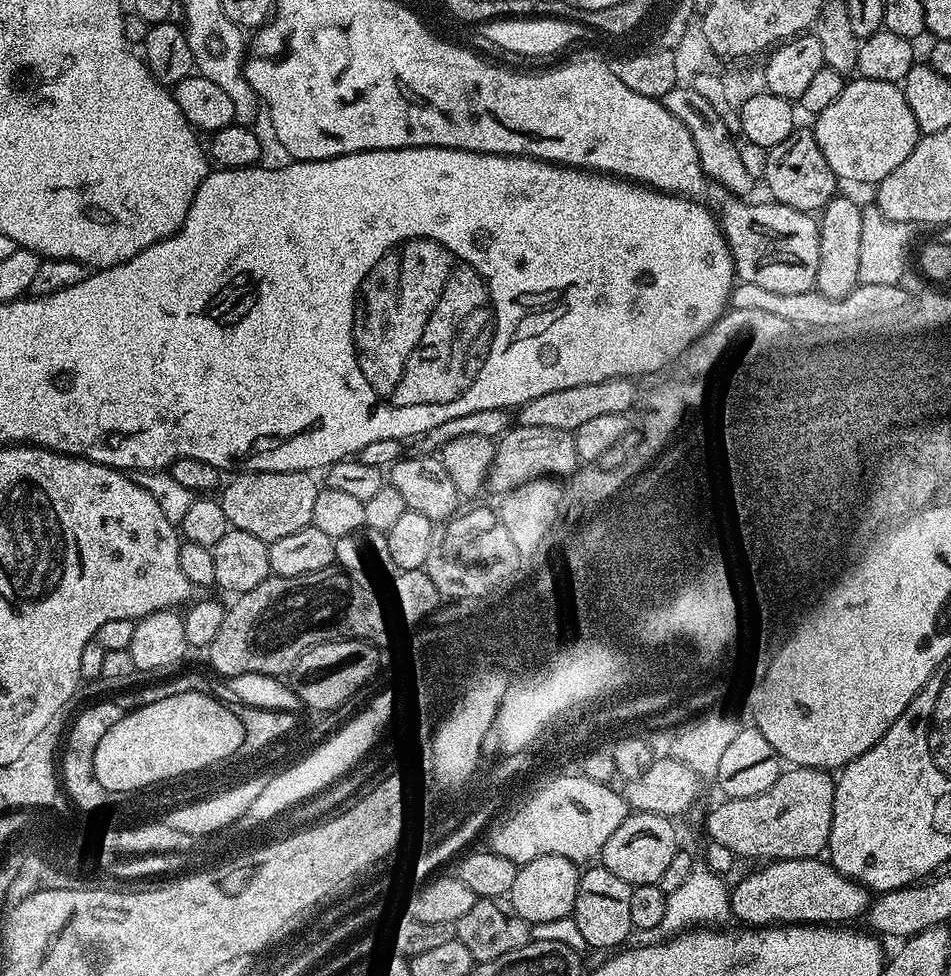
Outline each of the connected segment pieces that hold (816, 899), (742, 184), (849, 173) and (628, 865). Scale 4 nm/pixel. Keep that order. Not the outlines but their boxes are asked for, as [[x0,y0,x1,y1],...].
[[730,858,870,926],[662,87,756,197],[815,78,922,184],[599,811,678,884]]

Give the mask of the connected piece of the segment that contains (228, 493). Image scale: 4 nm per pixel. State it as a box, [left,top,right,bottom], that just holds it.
[218,472,320,542]

